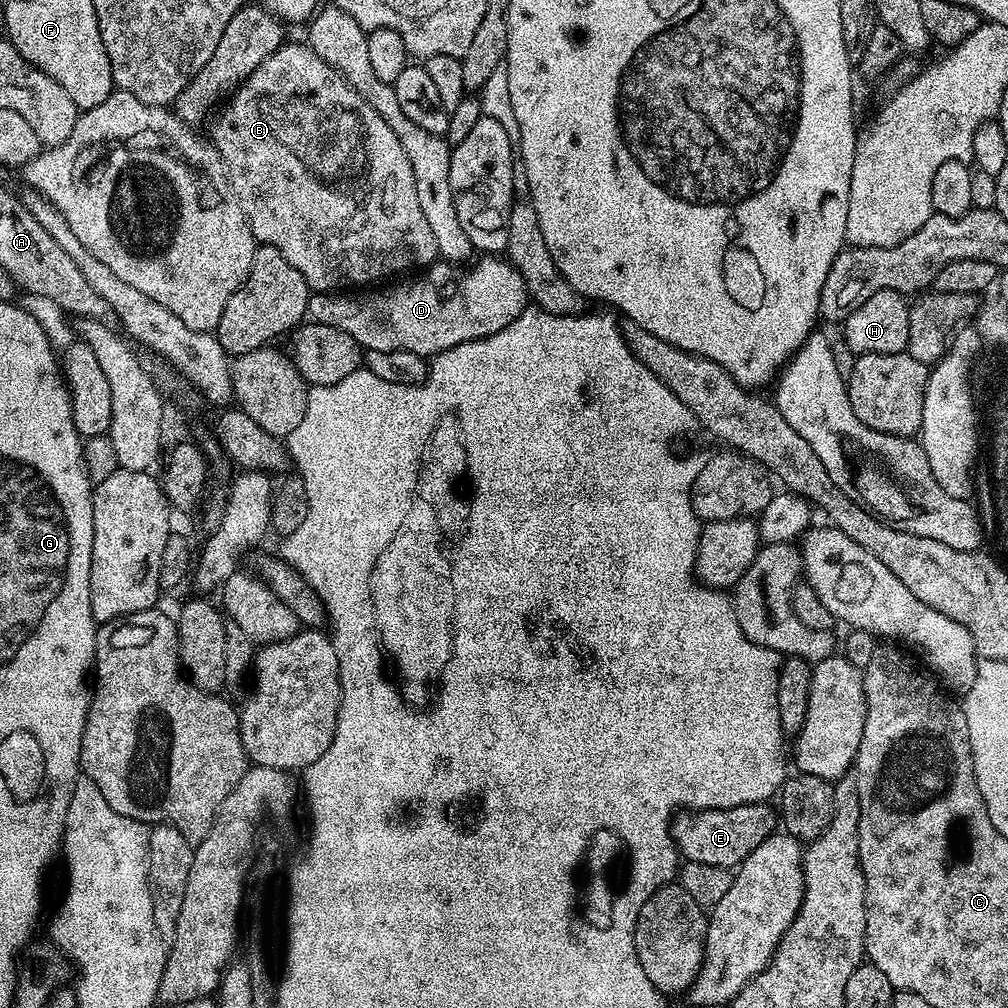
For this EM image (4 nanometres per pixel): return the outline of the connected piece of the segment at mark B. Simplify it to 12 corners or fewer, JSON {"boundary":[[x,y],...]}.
{"boundary":[[307,43],[211,143],[316,292],[437,263],[394,130]]}

